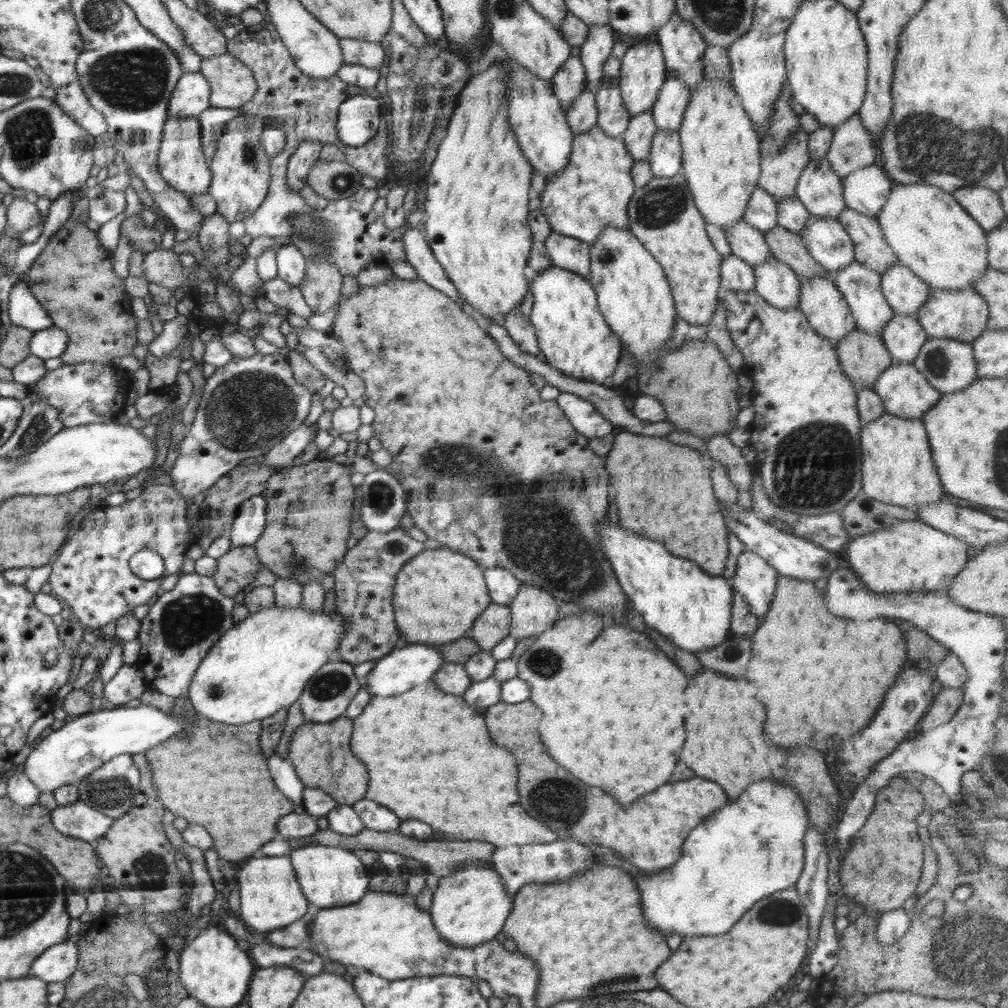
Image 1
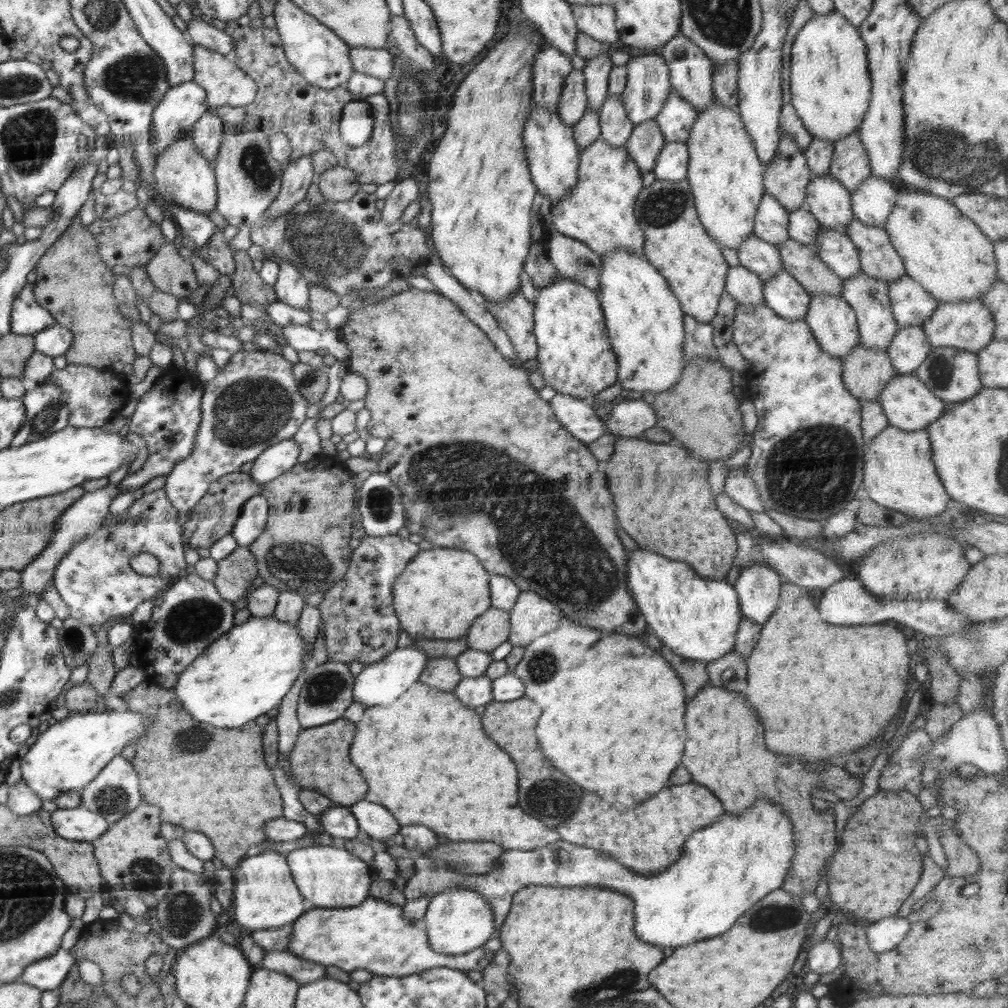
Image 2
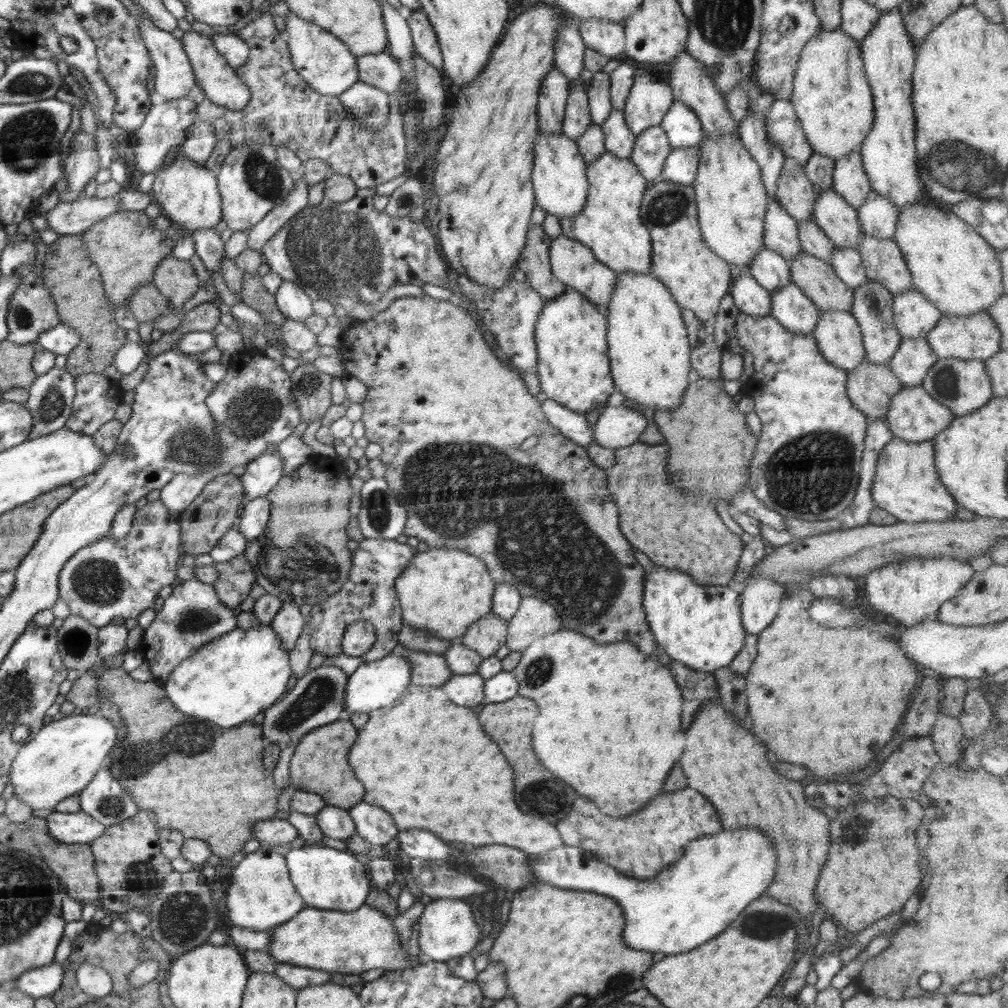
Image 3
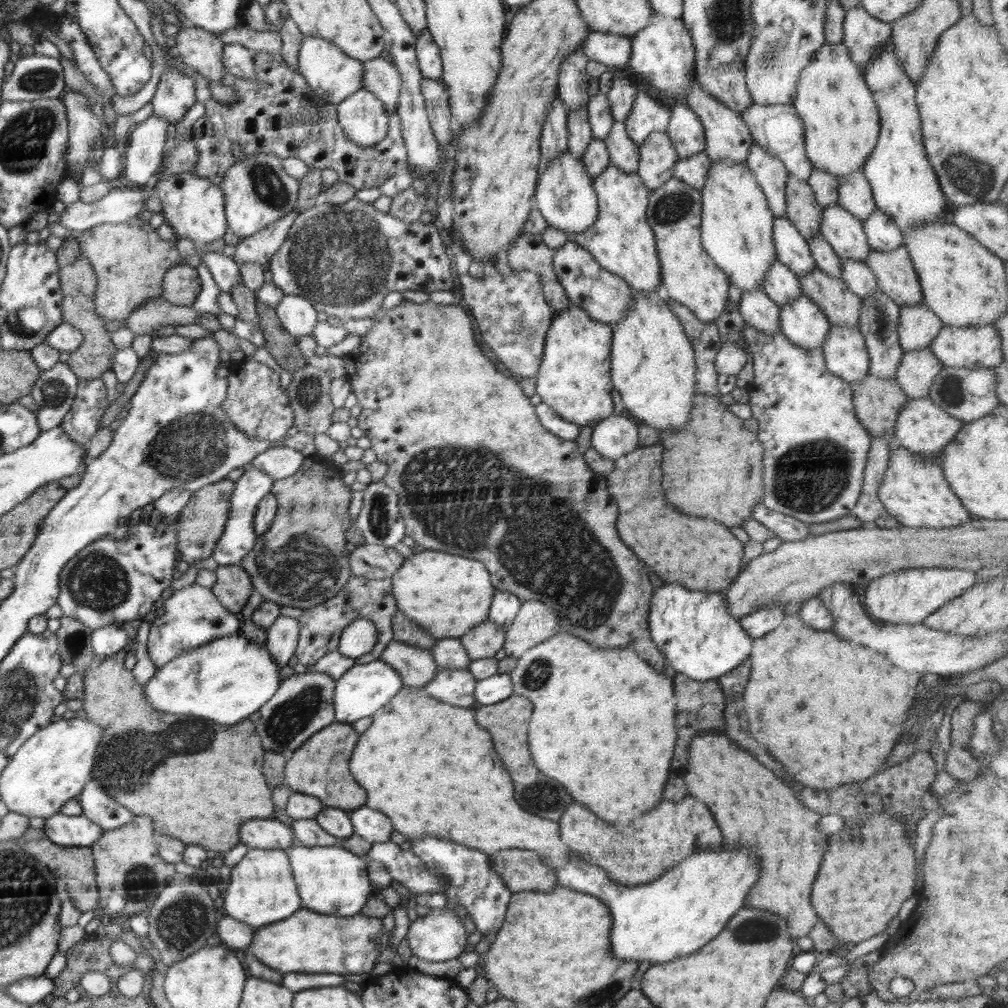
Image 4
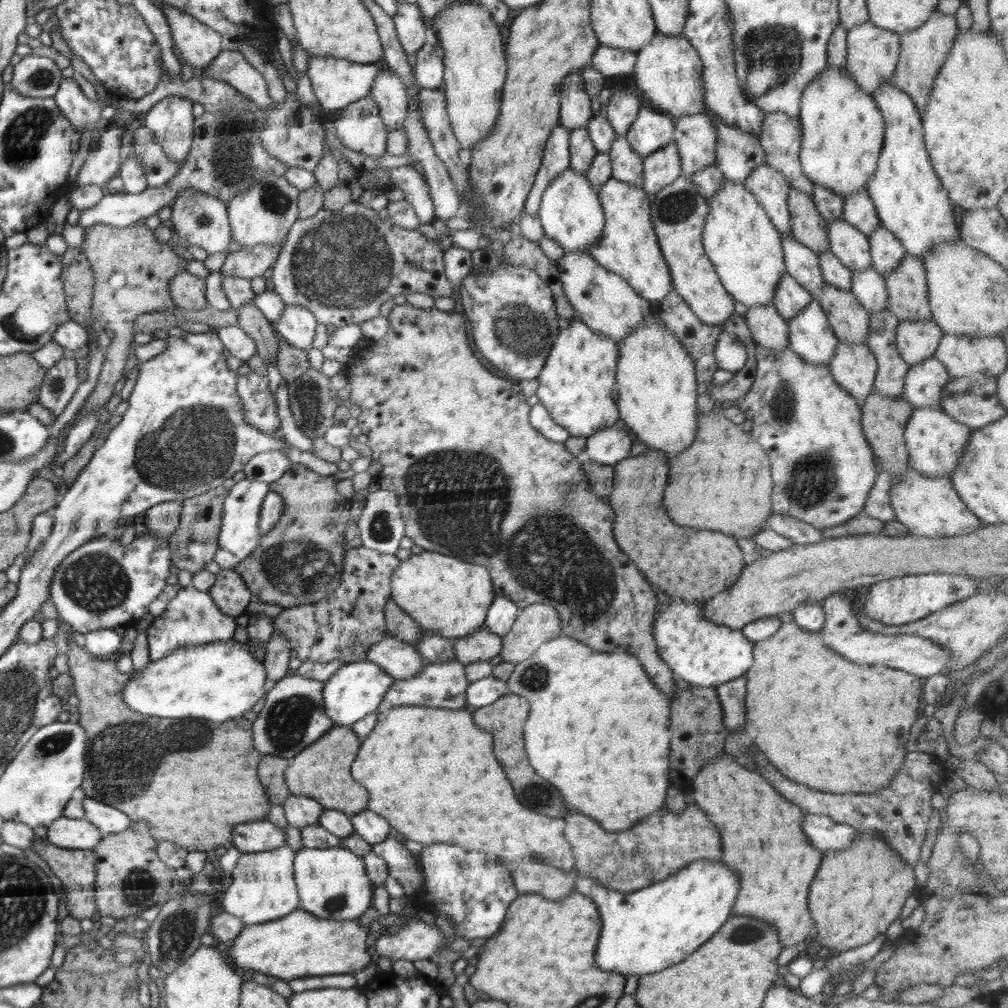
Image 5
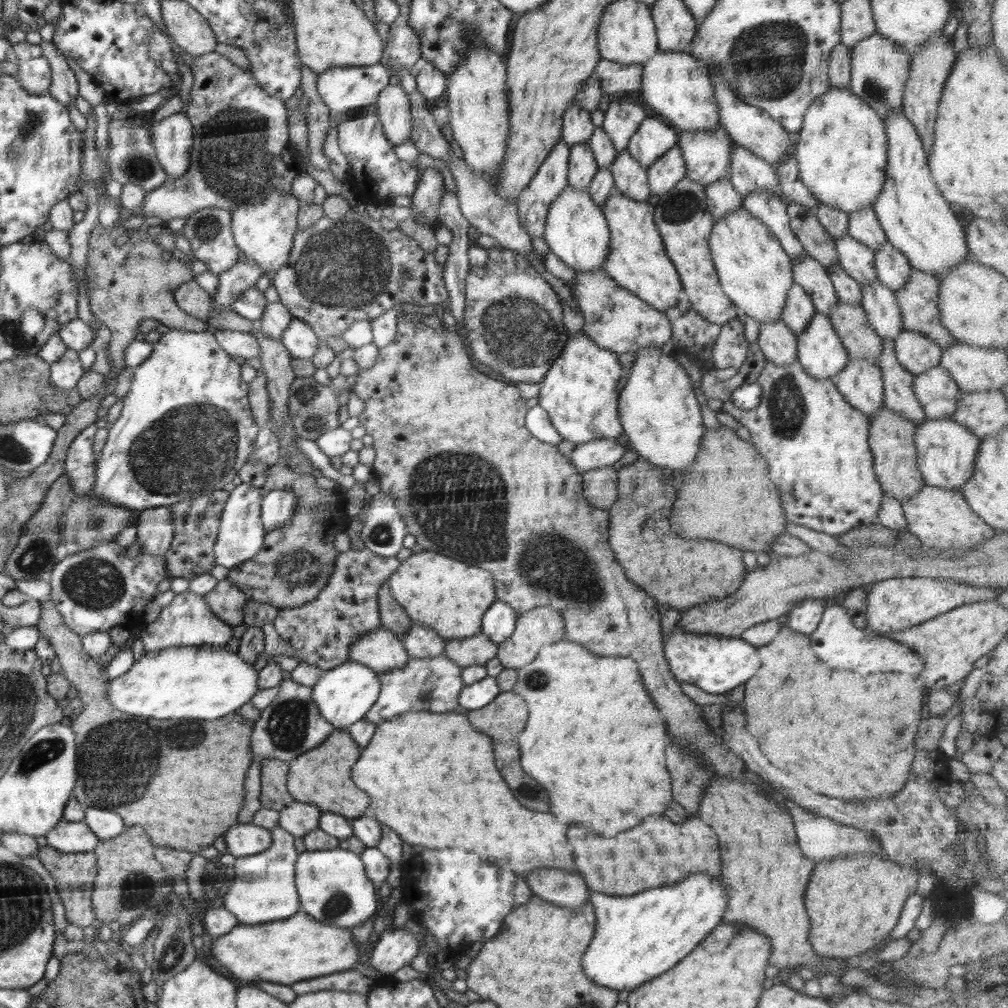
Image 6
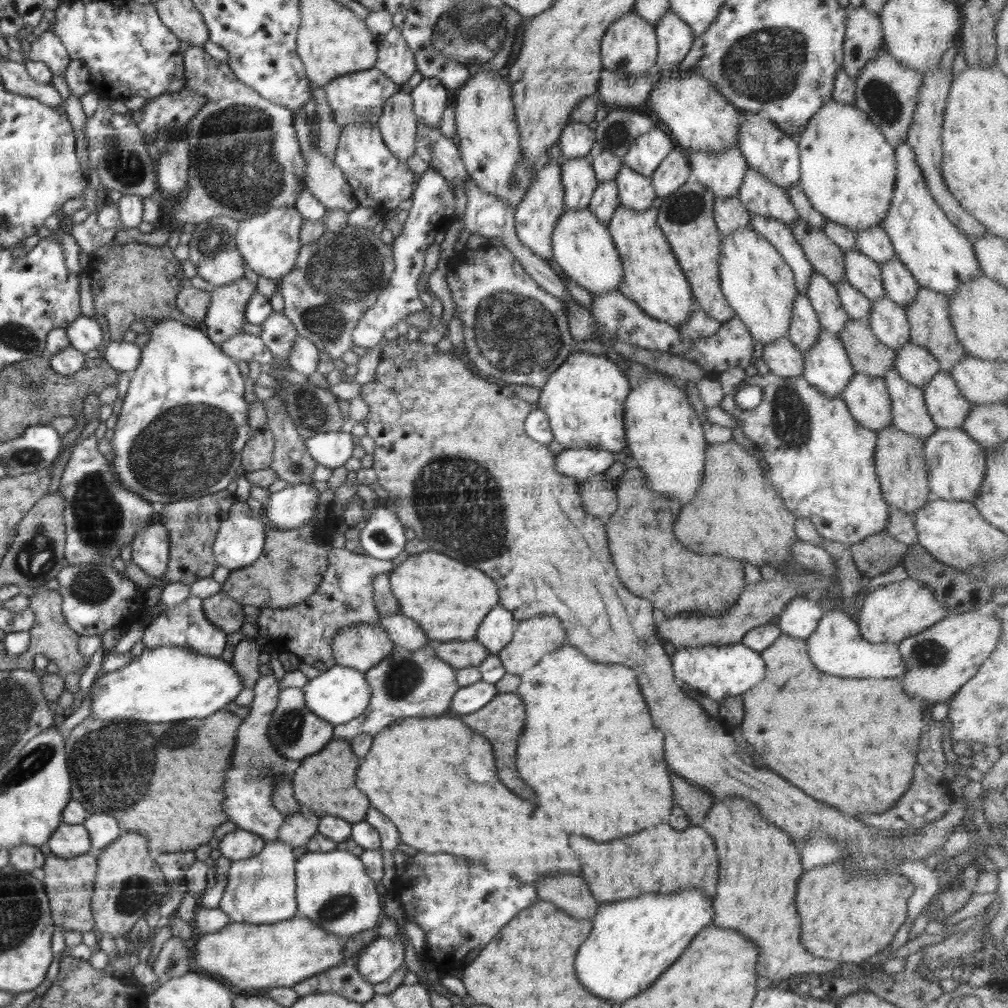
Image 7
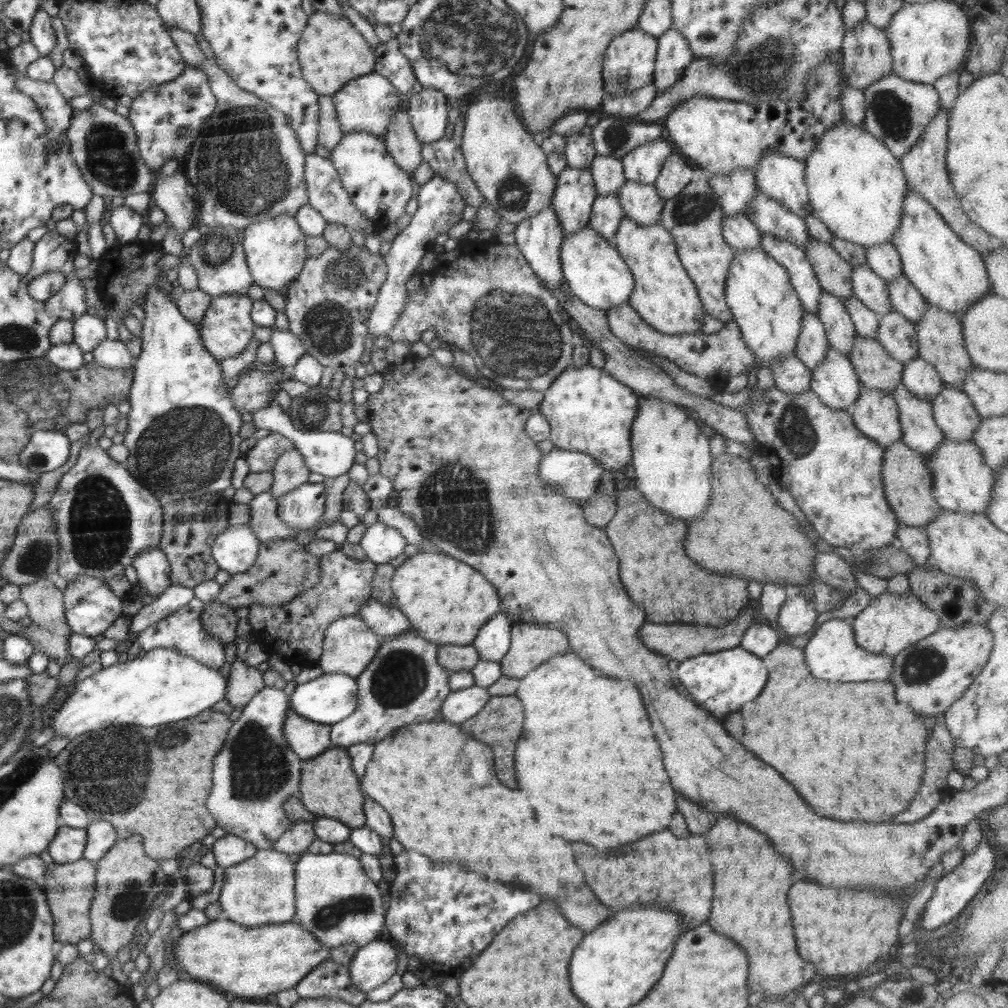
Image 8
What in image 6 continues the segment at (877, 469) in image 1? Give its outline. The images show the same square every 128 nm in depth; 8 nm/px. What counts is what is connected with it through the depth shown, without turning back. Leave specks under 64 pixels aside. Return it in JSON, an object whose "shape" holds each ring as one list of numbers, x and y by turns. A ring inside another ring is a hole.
{"shape":[[925,485,906,502,901,503,908,525,908,532,920,539,921,546,938,552,961,552,992,538,997,530,986,524,965,501,958,490,948,490]]}

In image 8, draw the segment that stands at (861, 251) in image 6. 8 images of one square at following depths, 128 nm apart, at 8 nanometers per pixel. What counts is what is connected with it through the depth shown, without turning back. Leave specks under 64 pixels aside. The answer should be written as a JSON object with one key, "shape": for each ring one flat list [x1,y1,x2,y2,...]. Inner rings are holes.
{"shape":[[867,264,854,266,851,279,853,296,876,312,879,317,884,317,887,312,893,310,889,283,878,276]]}

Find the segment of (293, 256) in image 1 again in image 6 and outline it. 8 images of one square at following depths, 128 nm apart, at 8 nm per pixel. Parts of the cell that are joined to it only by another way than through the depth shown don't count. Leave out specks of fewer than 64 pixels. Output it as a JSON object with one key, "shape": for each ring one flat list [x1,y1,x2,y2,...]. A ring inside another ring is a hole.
{"shape":[[292,318,288,328,281,337,282,345,291,354,291,357,298,357,311,361,319,348,319,339,306,322]]}

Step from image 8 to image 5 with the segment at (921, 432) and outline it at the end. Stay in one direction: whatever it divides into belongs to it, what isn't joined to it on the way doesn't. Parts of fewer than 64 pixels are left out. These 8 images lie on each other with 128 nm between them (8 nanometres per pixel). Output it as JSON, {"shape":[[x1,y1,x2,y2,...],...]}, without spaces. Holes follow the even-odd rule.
{"shape":[[888,308,870,312,866,345,877,362,877,373,873,389,884,397,903,397,904,378,910,370,896,345,897,327,900,321]]}

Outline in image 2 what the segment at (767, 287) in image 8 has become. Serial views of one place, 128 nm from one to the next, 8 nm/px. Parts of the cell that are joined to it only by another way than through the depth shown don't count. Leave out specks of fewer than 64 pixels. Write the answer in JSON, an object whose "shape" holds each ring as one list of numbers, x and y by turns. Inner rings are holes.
{"shape":[[717,100,709,108,696,111,696,121,692,123,686,144,689,154,686,180,691,186,698,218,706,232,721,248,736,250,741,242,749,237,749,234,753,234,756,211,766,193,763,183,765,165,758,158,738,110,722,106]]}

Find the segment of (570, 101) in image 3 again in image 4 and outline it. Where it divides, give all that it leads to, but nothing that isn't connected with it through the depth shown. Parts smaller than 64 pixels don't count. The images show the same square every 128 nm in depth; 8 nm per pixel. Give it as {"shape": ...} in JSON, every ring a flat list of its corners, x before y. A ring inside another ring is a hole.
{"shape":[[586,106,568,113,567,129,569,132,567,150,581,160,593,139]]}

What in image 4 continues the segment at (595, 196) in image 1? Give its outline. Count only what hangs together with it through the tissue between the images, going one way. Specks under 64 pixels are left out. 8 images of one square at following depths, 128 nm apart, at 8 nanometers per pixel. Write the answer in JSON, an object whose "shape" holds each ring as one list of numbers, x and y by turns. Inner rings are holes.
{"shape":[[611,162,593,179,597,194,598,216,596,222,584,232,572,234,570,240,588,252,608,272,623,278,630,288,653,292,661,284,661,270,656,250,655,234,646,218,649,193,637,172,626,174]]}

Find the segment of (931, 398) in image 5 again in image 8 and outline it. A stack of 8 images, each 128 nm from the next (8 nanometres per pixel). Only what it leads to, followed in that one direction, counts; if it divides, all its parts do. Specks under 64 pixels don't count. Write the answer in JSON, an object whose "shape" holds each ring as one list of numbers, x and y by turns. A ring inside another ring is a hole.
{"shape":[[943,386,932,402,932,412,935,423,945,438,973,442,974,433,982,418,961,389]]}

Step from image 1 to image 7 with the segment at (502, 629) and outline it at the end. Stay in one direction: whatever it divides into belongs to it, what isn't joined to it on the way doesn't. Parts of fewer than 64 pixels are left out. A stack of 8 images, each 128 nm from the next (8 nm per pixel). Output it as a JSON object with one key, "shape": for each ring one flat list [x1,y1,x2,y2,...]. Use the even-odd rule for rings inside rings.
{"shape":[[475,638,470,641,439,642,435,653,456,669,477,667,488,658,488,649]]}

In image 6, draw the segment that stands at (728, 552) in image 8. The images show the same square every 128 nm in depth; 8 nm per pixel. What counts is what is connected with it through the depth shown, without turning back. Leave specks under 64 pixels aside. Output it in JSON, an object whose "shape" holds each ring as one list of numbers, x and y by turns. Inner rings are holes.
{"shape":[[719,425,719,428,705,429,694,460,692,468,689,466,682,472,676,483,680,492,670,511,672,532,682,538,718,540,738,550,772,554,774,539,785,533,787,520,779,490,771,481,766,459,760,456,758,449,740,439,734,429]]}

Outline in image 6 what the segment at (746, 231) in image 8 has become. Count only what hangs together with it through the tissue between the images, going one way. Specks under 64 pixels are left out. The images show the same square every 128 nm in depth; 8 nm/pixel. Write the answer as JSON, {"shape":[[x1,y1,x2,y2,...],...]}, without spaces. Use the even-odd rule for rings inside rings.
{"shape":[[728,177,705,186,705,195,707,196,707,207,715,220,743,206,741,194,733,189]]}

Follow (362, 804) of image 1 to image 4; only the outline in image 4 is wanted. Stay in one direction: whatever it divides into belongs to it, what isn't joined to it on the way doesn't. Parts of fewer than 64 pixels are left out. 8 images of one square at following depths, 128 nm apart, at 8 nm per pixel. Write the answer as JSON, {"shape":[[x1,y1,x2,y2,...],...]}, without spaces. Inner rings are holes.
{"shape":[[366,806,349,812,349,818,353,825,354,834,362,837,370,844,390,841,392,824,390,820,376,810,370,810]]}

